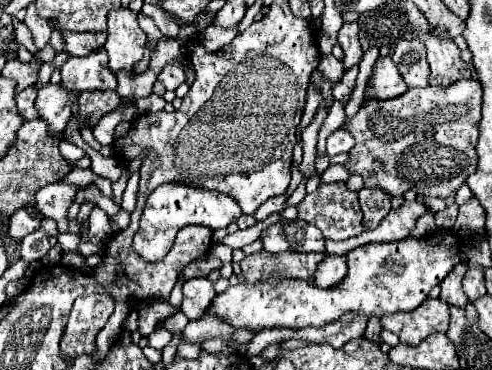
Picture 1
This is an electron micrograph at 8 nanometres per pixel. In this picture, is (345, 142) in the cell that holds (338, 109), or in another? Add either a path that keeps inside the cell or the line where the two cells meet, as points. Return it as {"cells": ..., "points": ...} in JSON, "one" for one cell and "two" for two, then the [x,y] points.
{"cells":"two","points":[[326,155],[327,138],[333,132],[335,132],[335,130],[340,129]]}

